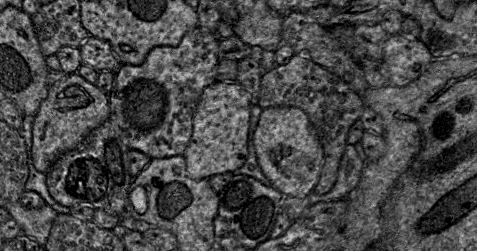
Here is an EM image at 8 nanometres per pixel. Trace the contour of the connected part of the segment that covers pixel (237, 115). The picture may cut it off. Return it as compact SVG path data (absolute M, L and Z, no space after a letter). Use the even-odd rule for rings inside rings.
M215 81L203 90L193 116L192 135L182 155L189 178L208 179L216 174L235 172L244 164L251 105L249 93L236 81Z

